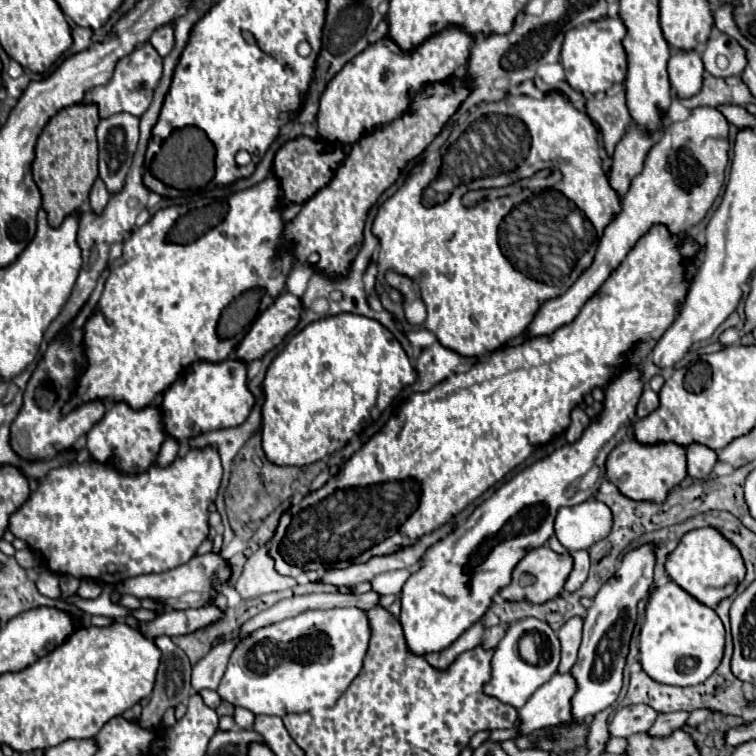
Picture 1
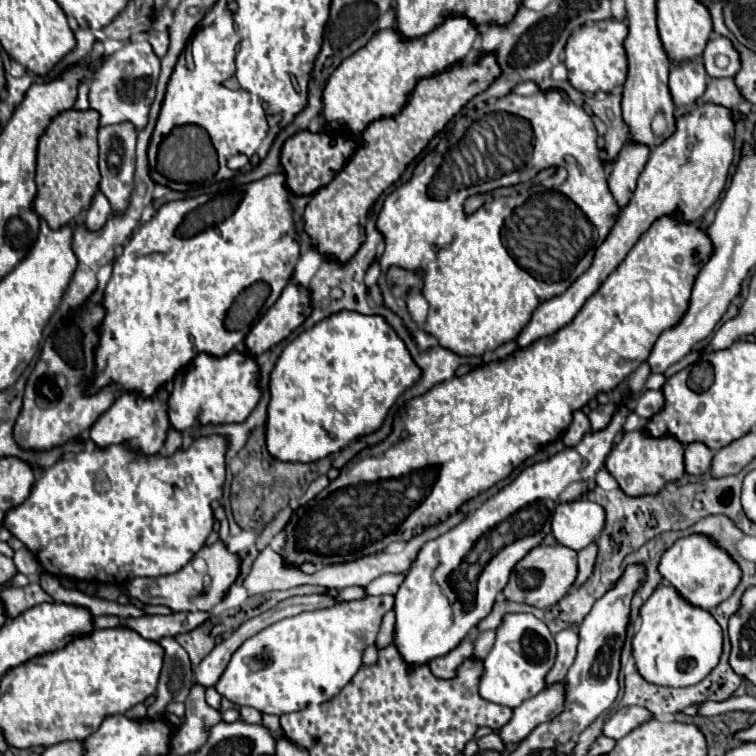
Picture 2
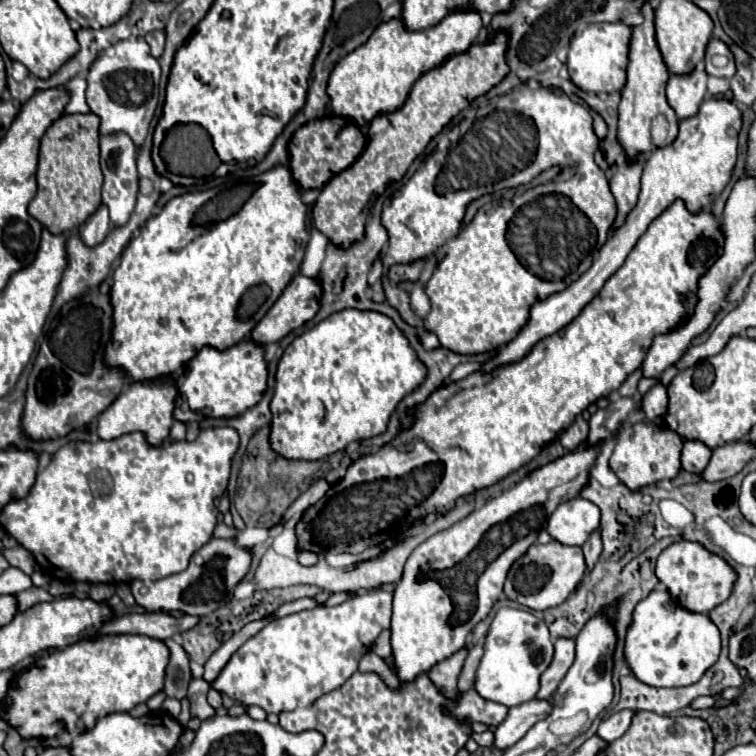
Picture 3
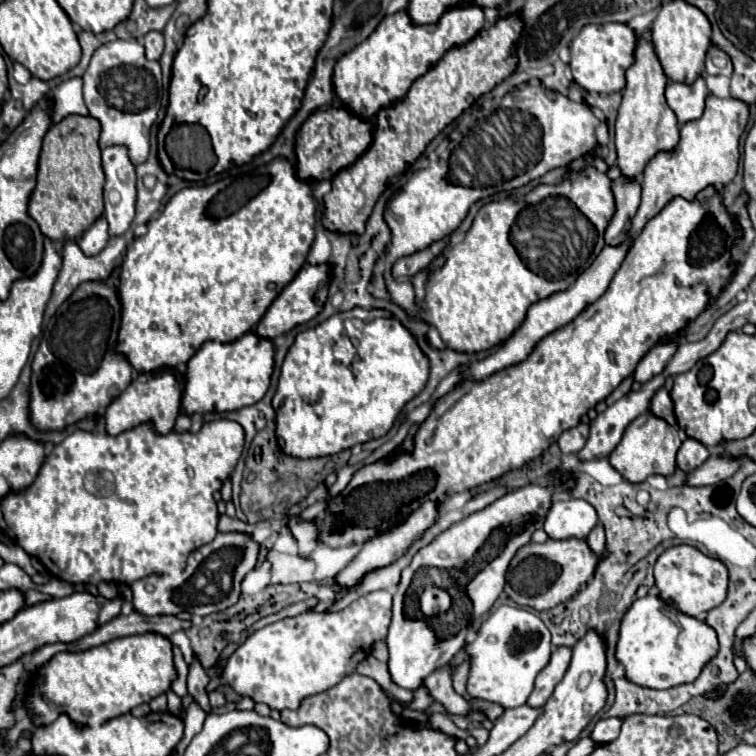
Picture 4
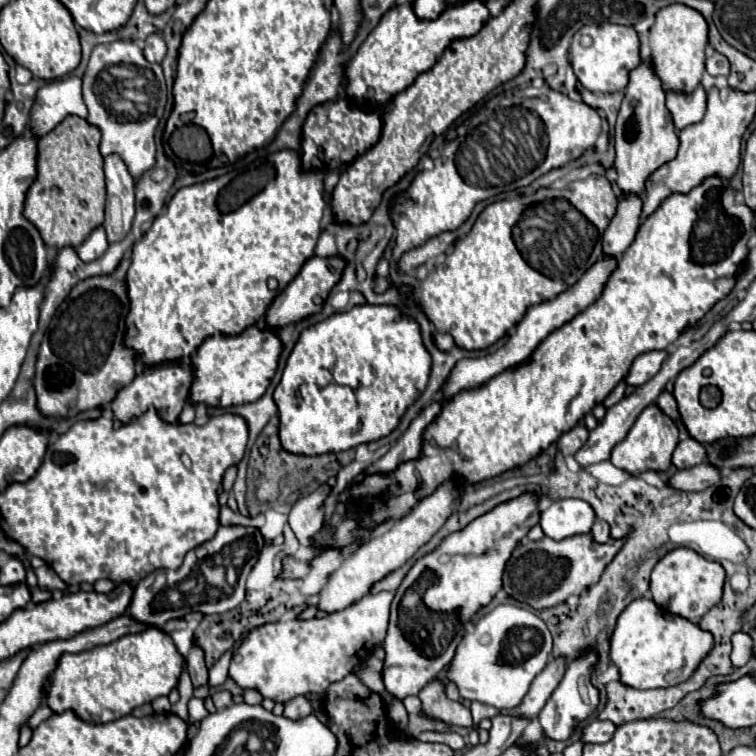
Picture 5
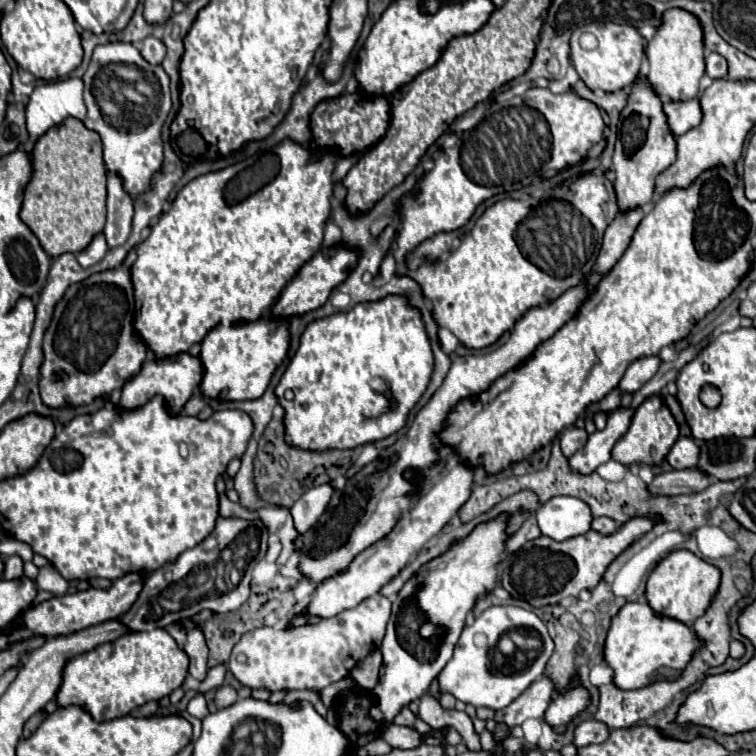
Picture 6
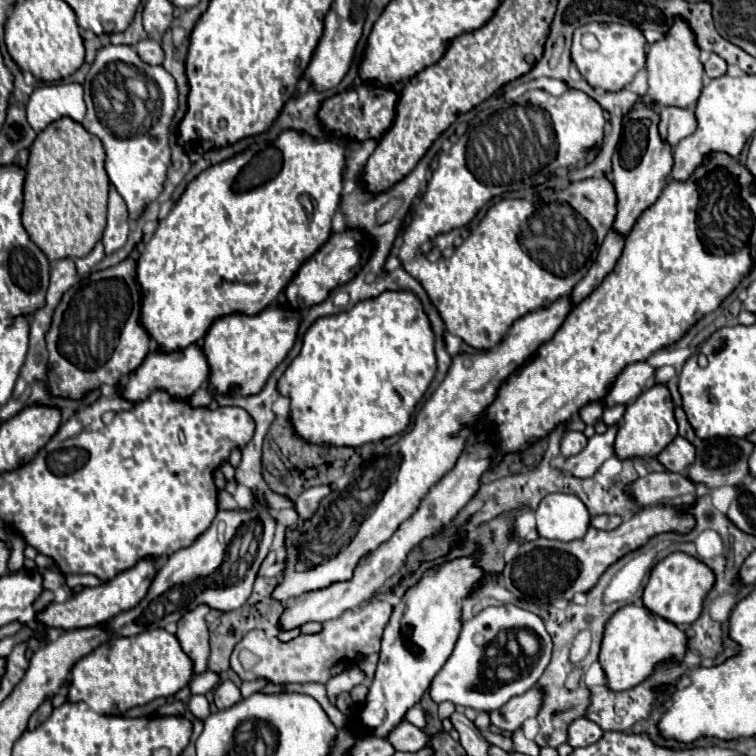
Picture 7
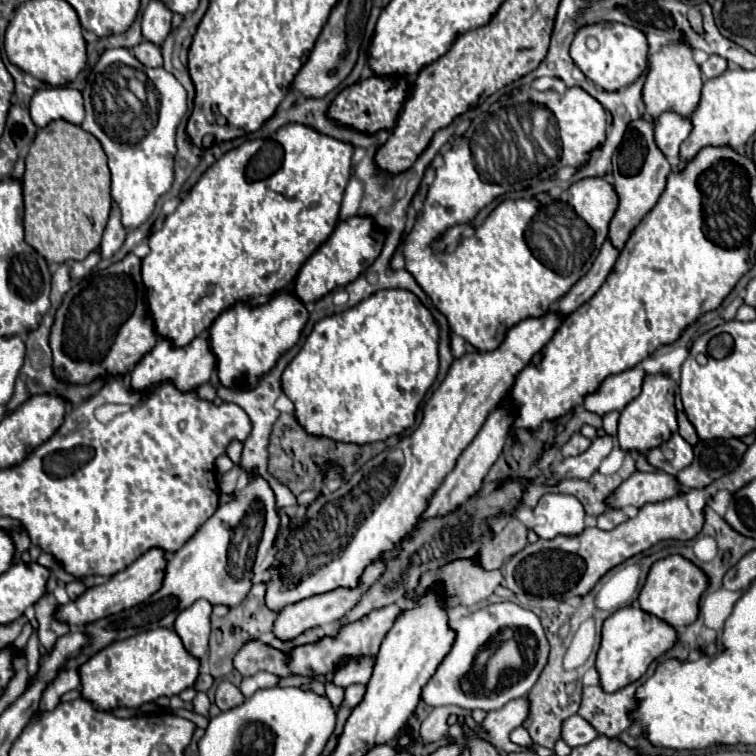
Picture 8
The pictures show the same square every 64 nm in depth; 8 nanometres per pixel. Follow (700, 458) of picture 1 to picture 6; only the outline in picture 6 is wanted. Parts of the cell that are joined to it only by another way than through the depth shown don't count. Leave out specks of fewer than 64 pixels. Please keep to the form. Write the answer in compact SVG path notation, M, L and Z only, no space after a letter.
M684 436L676 440L676 444L672 446L672 450L666 456L668 464L676 470L694 468L698 458L700 458L700 448L696 446L696 442L692 438L684 438Z

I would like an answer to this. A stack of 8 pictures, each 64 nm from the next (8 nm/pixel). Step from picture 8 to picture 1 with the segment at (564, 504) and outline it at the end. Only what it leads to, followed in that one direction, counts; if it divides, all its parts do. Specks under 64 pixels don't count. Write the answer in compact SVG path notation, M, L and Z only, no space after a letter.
M596 498L560 508L554 534L566 550L588 550L612 532L612 510Z

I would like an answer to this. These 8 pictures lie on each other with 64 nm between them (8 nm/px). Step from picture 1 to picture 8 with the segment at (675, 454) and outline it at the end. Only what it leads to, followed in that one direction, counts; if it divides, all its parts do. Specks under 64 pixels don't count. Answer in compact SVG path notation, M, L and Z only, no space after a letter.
M664 374L646 376L642 392L634 398L622 412L618 422L618 444L624 452L648 452L656 446L668 442L668 438L678 430L676 424L676 408L674 408L674 382Z

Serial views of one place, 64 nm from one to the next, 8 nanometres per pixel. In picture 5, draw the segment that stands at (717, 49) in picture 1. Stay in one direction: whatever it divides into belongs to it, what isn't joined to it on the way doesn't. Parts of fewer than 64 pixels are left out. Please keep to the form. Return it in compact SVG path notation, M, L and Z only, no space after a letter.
M712 52L710 56L706 56L706 72L710 76L728 76L730 74L730 63L724 55Z

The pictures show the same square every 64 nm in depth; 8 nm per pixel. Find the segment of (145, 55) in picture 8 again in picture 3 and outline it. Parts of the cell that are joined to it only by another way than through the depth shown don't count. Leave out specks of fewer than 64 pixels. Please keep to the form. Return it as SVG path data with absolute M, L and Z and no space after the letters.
M164 30L148 32L148 34L146 34L146 42L150 44L150 54L152 54L154 58L160 58L162 52L164 52L164 42L166 42L166 34L164 34Z

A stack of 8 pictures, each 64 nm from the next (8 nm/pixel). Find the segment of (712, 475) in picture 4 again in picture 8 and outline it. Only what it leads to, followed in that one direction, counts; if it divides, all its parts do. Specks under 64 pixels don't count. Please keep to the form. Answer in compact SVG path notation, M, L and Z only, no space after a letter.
M634 472L628 480L624 480L616 492L610 496L608 504L610 508L622 508L622 506L636 506L642 508L650 502L660 502L678 496L682 486L676 486L676 478L664 472Z

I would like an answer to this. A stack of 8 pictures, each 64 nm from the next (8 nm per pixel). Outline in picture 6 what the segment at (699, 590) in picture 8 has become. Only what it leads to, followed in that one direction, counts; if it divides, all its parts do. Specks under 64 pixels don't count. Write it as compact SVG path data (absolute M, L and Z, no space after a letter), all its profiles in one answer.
M674 550L664 560L660 560L652 570L652 574L648 576L646 598L658 614L676 618L690 626L694 624L696 618L700 618L708 610L718 592L718 586L720 586L720 570L714 564L708 564L690 550Z

